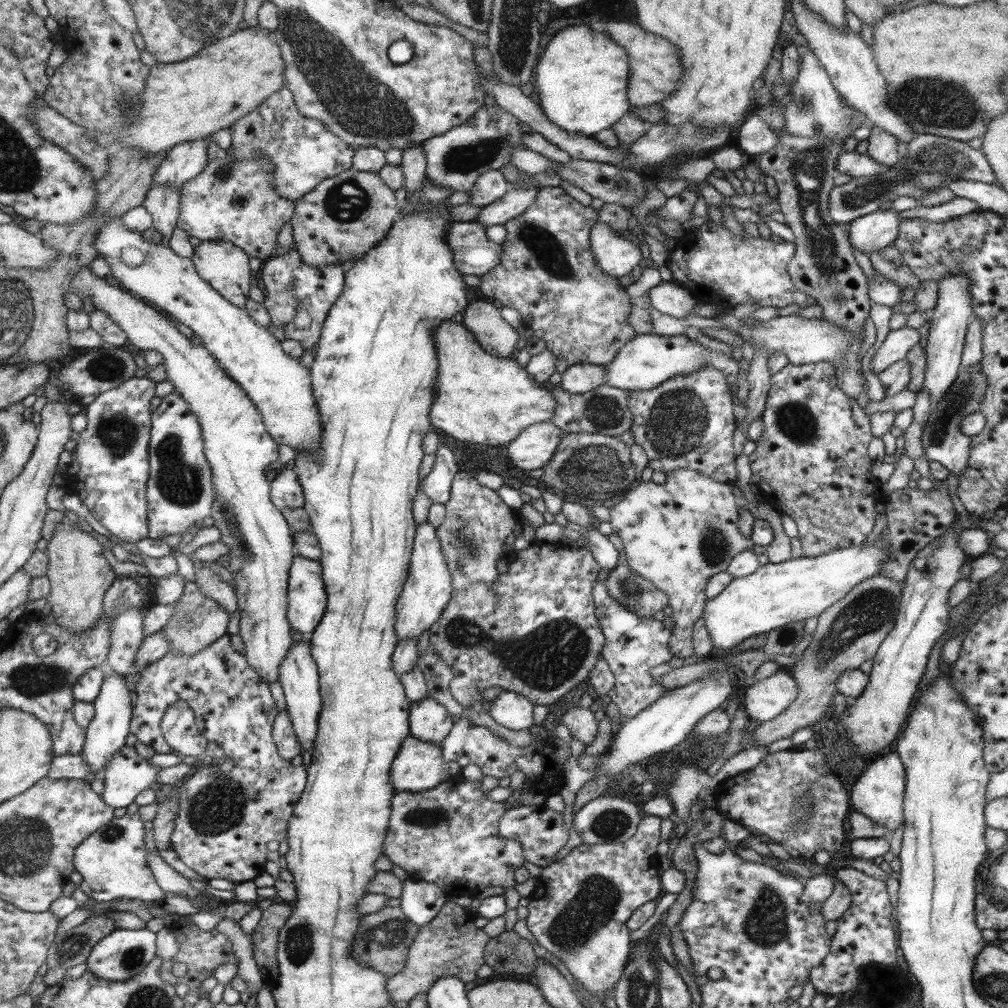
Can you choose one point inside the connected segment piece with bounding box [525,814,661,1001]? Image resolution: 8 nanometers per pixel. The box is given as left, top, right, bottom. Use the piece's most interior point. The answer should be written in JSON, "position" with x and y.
{"position":[578,911]}

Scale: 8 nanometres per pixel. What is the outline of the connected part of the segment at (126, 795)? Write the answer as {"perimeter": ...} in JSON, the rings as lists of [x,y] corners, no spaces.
{"perimeter":[[[123,746],[105,770],[102,798],[109,806],[126,808],[152,787],[157,787],[155,776],[159,767],[150,766],[149,758],[141,758],[133,747]]]}

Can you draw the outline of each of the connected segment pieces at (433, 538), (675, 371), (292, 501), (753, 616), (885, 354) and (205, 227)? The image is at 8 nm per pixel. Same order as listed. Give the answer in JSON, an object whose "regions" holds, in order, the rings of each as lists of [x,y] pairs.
{"regions":[[[[429,522],[416,524],[415,540],[412,544],[412,557],[408,564],[408,578],[404,582],[396,602],[396,636],[397,640],[416,640],[421,632],[429,629],[445,609],[452,596],[452,576],[443,561],[436,527]]],[[[653,334],[636,335],[627,345],[621,346],[613,361],[604,366],[605,382],[607,386],[623,391],[651,390],[657,385],[677,375],[691,373],[697,369],[715,367],[721,371],[729,385],[736,387],[738,363],[723,353],[716,353],[703,348],[699,343],[682,336],[661,337]]],[[[291,464],[277,467],[271,477],[271,501],[273,506],[281,508],[302,508],[305,498],[297,474]]],[[[876,542],[871,545],[835,550],[814,558],[767,563],[747,576],[731,579],[727,588],[705,601],[702,616],[711,644],[725,650],[749,636],[819,616],[855,585],[880,574],[886,551],[876,548]]],[[[903,326],[898,330],[890,330],[870,360],[871,372],[877,376],[891,363],[905,359],[919,339],[917,330],[913,330],[913,328]]],[[[223,148],[211,161],[208,161],[205,168],[195,176],[183,182],[180,186],[180,201],[176,227],[181,228],[187,236],[193,236],[200,241],[224,240],[238,246],[249,257],[259,260],[270,259],[275,256],[277,250],[277,232],[290,218],[295,210],[295,202],[287,198],[281,198],[273,190],[273,166],[263,158],[253,160],[233,160],[233,150]]]]}

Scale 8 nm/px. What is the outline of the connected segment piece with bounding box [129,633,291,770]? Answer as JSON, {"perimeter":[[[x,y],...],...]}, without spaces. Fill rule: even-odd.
{"perimeter":[[[227,633],[193,656],[167,652],[157,662],[137,671],[139,680],[133,686],[135,704],[129,725],[129,734],[135,736],[137,743],[149,746],[158,754],[171,752],[161,735],[160,722],[169,704],[179,700],[196,714],[201,734],[223,749],[223,759],[233,761],[234,766],[255,770],[291,766],[289,761],[280,758],[275,743],[271,742],[271,724],[276,718],[277,708],[267,684],[263,684],[263,679],[247,664],[247,660],[231,648]]]}

